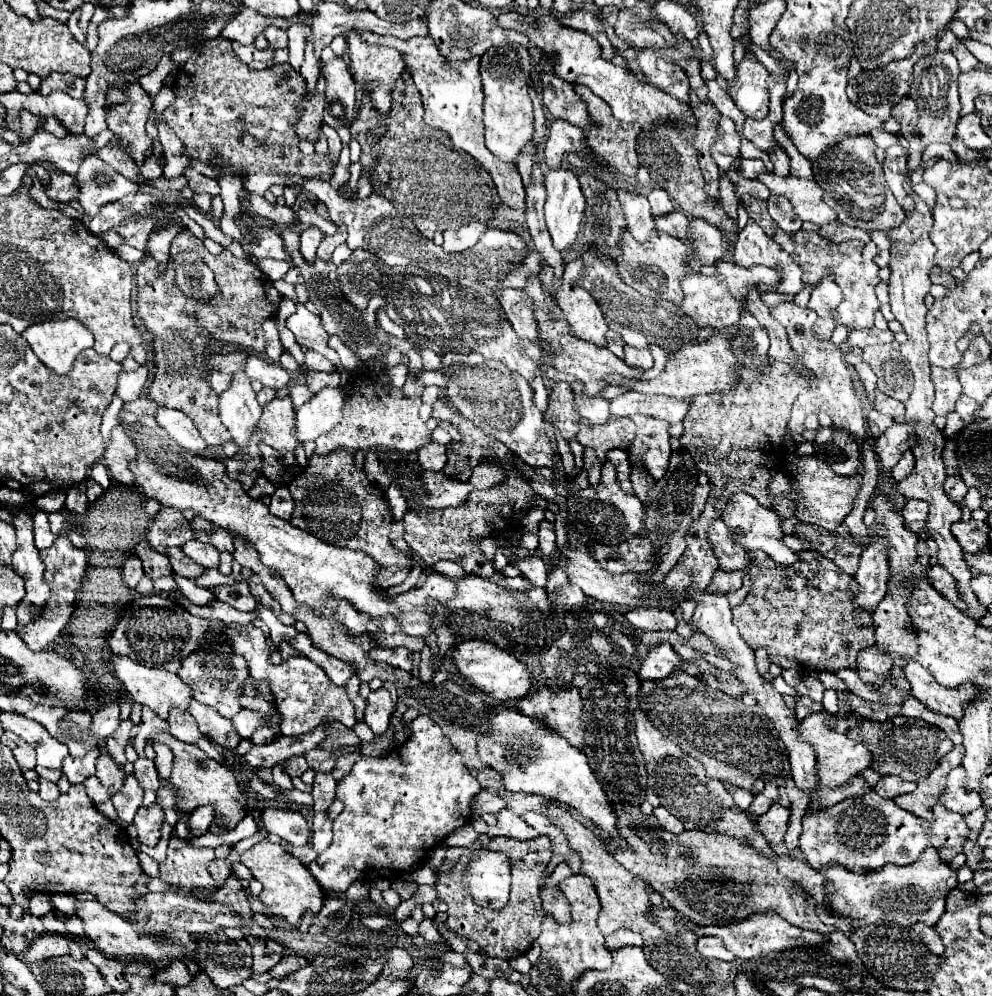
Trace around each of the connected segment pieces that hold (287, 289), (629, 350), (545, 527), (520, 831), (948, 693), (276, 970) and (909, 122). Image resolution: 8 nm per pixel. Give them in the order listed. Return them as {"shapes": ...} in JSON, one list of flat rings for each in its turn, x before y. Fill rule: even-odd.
{"shapes":[[[282,279,273,282,273,286,280,292,283,297,288,297,297,302,298,297,295,291,295,287]],[[626,346,624,348,624,362,632,368,640,368,640,370,650,370,654,366,652,354,646,348,634,348,634,346]],[[542,520,538,538,540,538,540,546,538,546,540,552,544,556,552,556,554,554,554,524,548,520]],[[500,810,496,814,496,818,498,818,496,826,486,826,482,820,476,820,474,828,478,832,486,832,490,836,506,836,506,838,514,838,514,840,530,840,530,838,540,836,532,826,528,826,512,810],[480,824,484,824,484,828,480,828]],[[908,660,904,666,906,680,910,682,910,692,916,696,922,704,926,704,928,710,952,716,956,720,962,718,962,706,970,700,974,700,976,686,964,684,960,690,948,690,940,686,916,660]],[[296,954,284,956,284,958,280,960,280,964,276,964,276,966,270,970,270,976,272,976,272,978,282,978,282,976,288,976,288,974,300,970,300,968,306,966,306,964,308,964,308,960,306,960,304,956,296,956]],[[902,98,894,108,892,108,892,118,900,124,900,132,908,138,914,136,916,130,916,122,918,122,918,110,916,104,910,98]]]}

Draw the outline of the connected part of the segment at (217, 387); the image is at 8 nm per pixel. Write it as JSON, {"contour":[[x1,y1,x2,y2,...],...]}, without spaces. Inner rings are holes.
{"contour":[[212,372,208,376,208,384,216,394,222,394,230,386,230,376,226,376,224,372]]}

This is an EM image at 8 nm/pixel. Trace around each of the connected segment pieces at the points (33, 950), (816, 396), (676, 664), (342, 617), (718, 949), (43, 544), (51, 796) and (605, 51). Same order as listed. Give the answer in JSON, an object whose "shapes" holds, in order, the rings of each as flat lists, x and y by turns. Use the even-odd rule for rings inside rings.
{"shapes":[[[46,932,44,936,40,936,38,940,32,942,32,946,26,950,26,954,22,954,22,958,28,966,32,966,34,962,42,962,42,960,48,960,48,958,66,956,66,954,70,954,68,938,62,936,62,934]],[[782,302,780,306,770,310,772,318,776,318,788,334,790,346,796,352,796,356,800,358,800,362,804,364,804,368,808,368,812,372,812,380,808,378,810,388,804,392,804,396,798,396,798,400,794,402,792,408,792,418,790,418,790,430,792,432,800,432,804,430,804,418,810,412,826,412,832,418,832,424,838,428,848,430,850,434,858,434,864,436,864,414,862,414,862,404,860,398,854,392,854,382,852,382,852,368,844,362,842,358,842,350,838,346,834,346,832,342,820,342,814,332,812,332,812,324,816,322,816,314,808,308,800,308,794,302]],[[660,644,658,648,650,650,648,658,638,668,638,680,660,680,670,676,670,672,678,670,686,660,682,660,670,644]],[[345,601,340,602,340,606,338,606,338,610,336,610,336,618,338,618,338,622,342,622,344,626,348,626,350,634,354,634,354,636,364,634,368,620,371,620,368,614,357,612,351,604]],[[706,936,706,938,698,938,696,944,698,944,698,952,706,958,716,958,716,960,726,960,726,962,734,960,734,954,724,946,720,938]],[[38,510,34,514,34,538,36,538,36,548,46,550,56,542,56,534,52,534,50,524,48,524,48,514]],[[40,778,38,780,40,782,40,798,44,798,44,800,56,800,58,796,60,796,60,790,58,790,58,786,54,784,54,782,48,782,48,780,44,780,44,778]],[[576,8,570,14,562,16,560,20,562,20,564,26,570,26,570,28,582,30,582,32,588,32,594,40,598,40,598,44,602,46,602,56,604,58,612,60,616,56,616,48,610,44,606,32,604,32,604,24,600,22,600,18,594,12,586,10,586,8]]]}

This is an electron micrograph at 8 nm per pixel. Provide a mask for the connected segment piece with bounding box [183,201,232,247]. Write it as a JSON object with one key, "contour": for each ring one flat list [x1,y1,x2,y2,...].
{"contour":[[186,201,183,209,191,219,197,222,204,229,207,238,221,244,223,247,226,247,232,242,232,237,225,235,217,226,212,223,211,220,207,219,201,212,192,207,193,206,187,204]]}

